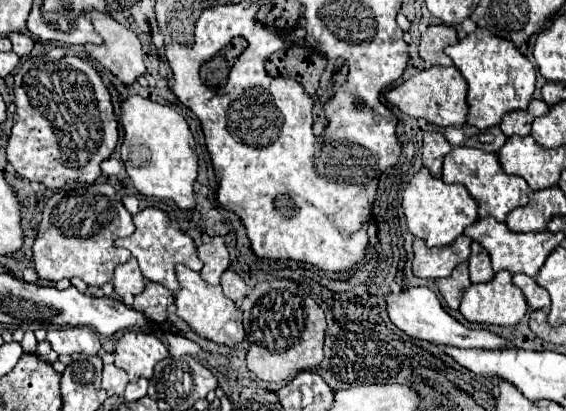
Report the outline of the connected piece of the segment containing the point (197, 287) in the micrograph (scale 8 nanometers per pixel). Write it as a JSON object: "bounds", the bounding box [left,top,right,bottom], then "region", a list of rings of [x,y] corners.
{"bounds":[175,264,245,344],"region":[[[183,264],[175,266],[177,270],[177,278],[181,288],[175,292],[175,306],[177,306],[177,314],[189,322],[201,336],[215,340],[219,344],[237,344],[245,338],[245,330],[243,330],[243,312],[237,308],[237,304],[233,300],[229,300],[223,294],[221,286],[211,286],[207,284],[199,272],[189,270]]]}

